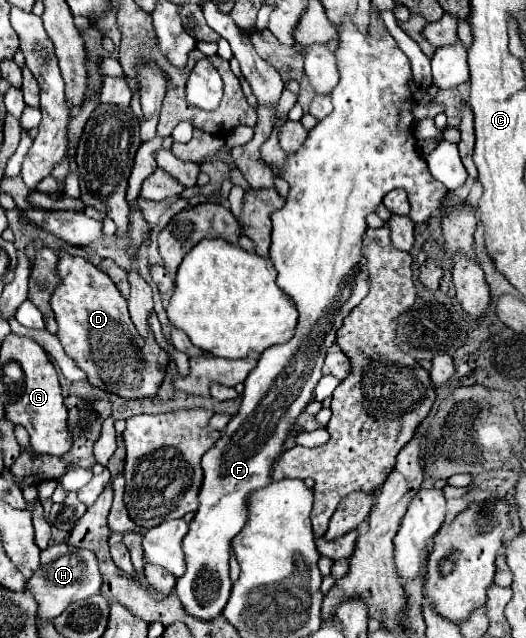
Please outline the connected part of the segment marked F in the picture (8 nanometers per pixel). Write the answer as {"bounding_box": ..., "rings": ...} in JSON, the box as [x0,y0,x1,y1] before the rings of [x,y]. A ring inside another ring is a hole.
{"bounding_box":[175,16,447,620],"rings":[[[371,16],[369,34],[361,34],[353,22],[345,18],[339,26],[341,44],[335,52],[337,68],[339,68],[339,84],[335,86],[331,100],[333,112],[323,118],[313,130],[307,132],[305,142],[295,154],[289,154],[281,168],[269,166],[275,174],[281,174],[283,180],[289,182],[287,204],[277,210],[271,232],[271,248],[269,258],[277,270],[277,286],[295,302],[299,310],[299,324],[293,338],[285,344],[267,348],[255,370],[245,380],[243,402],[237,416],[231,418],[227,428],[223,430],[221,440],[217,440],[215,448],[211,448],[203,456],[203,472],[205,480],[199,492],[199,510],[189,526],[189,532],[183,538],[183,554],[187,570],[181,578],[177,578],[175,594],[181,600],[183,610],[189,616],[201,620],[213,620],[221,614],[229,600],[231,580],[229,580],[229,546],[231,538],[245,526],[247,522],[247,506],[245,498],[251,490],[261,488],[271,482],[273,460],[281,456],[283,440],[289,428],[295,424],[299,414],[309,404],[313,390],[319,382],[323,360],[327,350],[335,342],[337,330],[343,326],[345,316],[365,298],[369,292],[365,258],[361,254],[361,238],[367,230],[365,216],[375,212],[375,206],[383,200],[383,196],[393,188],[405,188],[411,204],[413,222],[427,222],[427,218],[441,206],[441,198],[447,194],[447,188],[437,182],[421,154],[417,152],[417,142],[413,142],[411,126],[413,114],[411,108],[415,104],[411,92],[411,64],[405,52],[397,46],[395,38],[385,30],[383,22]]]}

